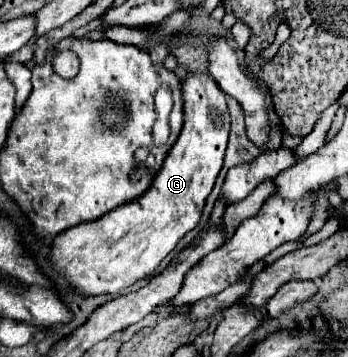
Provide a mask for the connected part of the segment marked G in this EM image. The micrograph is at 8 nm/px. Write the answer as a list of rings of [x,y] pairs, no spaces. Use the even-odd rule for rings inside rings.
[[[194,71],[186,73],[182,81],[182,99],[184,99],[184,125],[182,131],[168,151],[160,171],[152,179],[150,187],[134,201],[124,203],[116,207],[116,211],[110,211],[108,215],[92,221],[76,225],[64,233],[60,233],[54,239],[50,261],[54,267],[62,273],[64,279],[68,279],[74,287],[78,287],[84,295],[102,295],[102,293],[118,293],[136,281],[152,275],[156,267],[164,261],[164,257],[174,251],[178,241],[192,231],[202,215],[204,201],[210,195],[214,181],[222,169],[226,143],[228,143],[228,131],[230,131],[230,115],[226,109],[226,95],[220,91],[220,87],[214,83],[212,77],[206,73]]]

